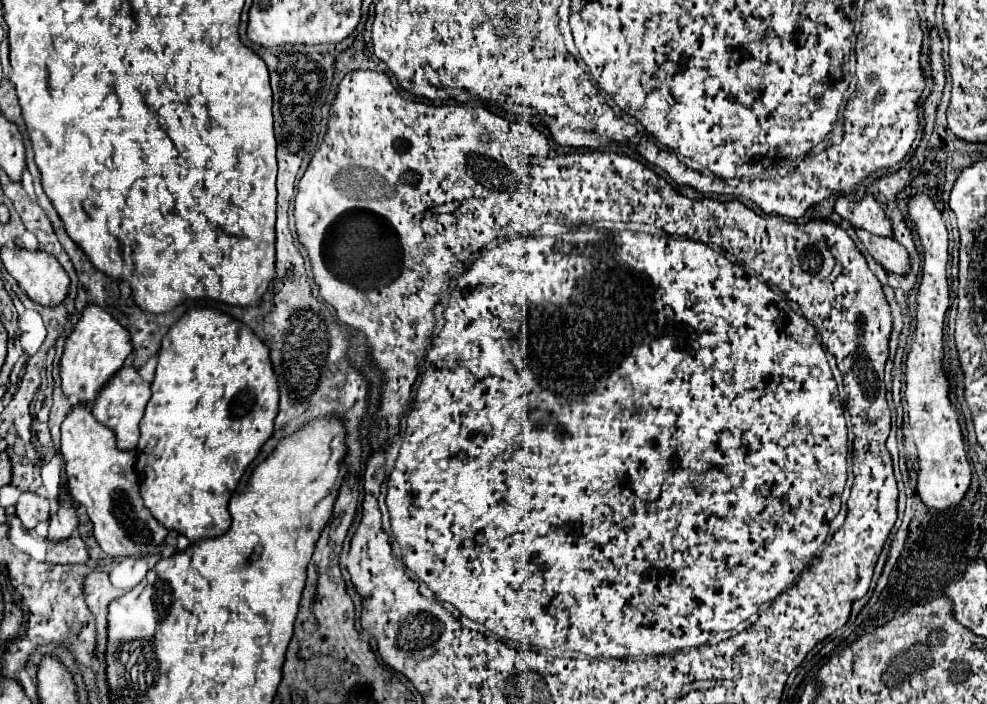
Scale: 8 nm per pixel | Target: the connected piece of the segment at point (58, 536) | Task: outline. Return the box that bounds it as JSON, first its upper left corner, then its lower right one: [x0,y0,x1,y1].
[47,499,79,543]

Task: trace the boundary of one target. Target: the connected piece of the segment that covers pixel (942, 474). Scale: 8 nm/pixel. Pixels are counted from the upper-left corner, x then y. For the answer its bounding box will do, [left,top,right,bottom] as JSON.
[905,193,971,509]

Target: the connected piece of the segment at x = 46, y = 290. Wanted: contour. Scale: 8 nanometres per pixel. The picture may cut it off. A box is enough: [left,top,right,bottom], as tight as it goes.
[1,247,69,307]

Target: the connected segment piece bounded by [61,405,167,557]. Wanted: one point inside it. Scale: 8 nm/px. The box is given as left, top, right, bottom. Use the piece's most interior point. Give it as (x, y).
(99, 476)

